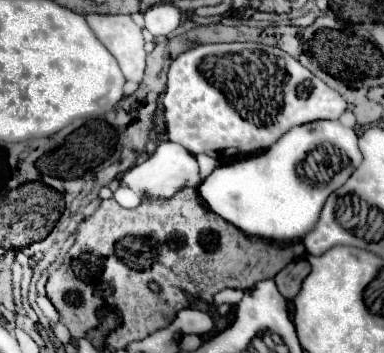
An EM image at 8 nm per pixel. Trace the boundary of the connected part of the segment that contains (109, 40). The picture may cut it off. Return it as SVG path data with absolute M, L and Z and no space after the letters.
M87 16L89 28L103 42L103 46L115 56L123 76L135 84L143 80L145 70L145 38L141 28L131 20L131 16Z

